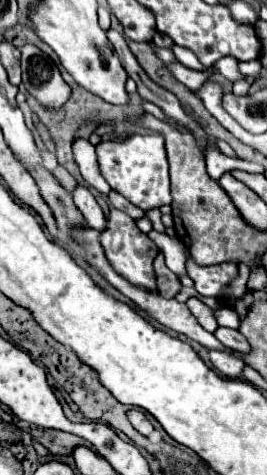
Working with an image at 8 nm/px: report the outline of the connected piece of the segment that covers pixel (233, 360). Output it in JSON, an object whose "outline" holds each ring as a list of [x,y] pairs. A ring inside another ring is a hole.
{"outline":[[[211,351],[211,363],[225,377],[239,377],[245,367],[245,361],[233,351]]]}

